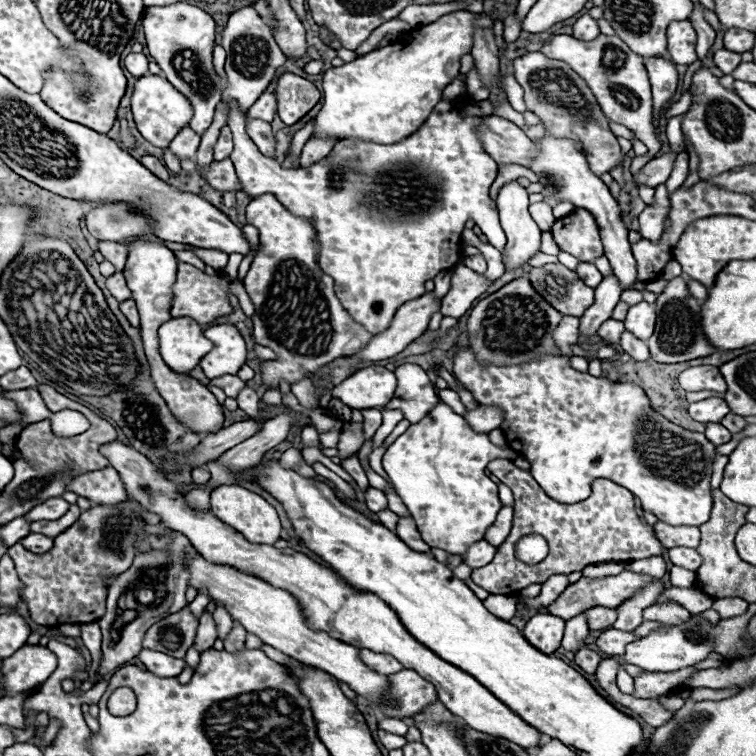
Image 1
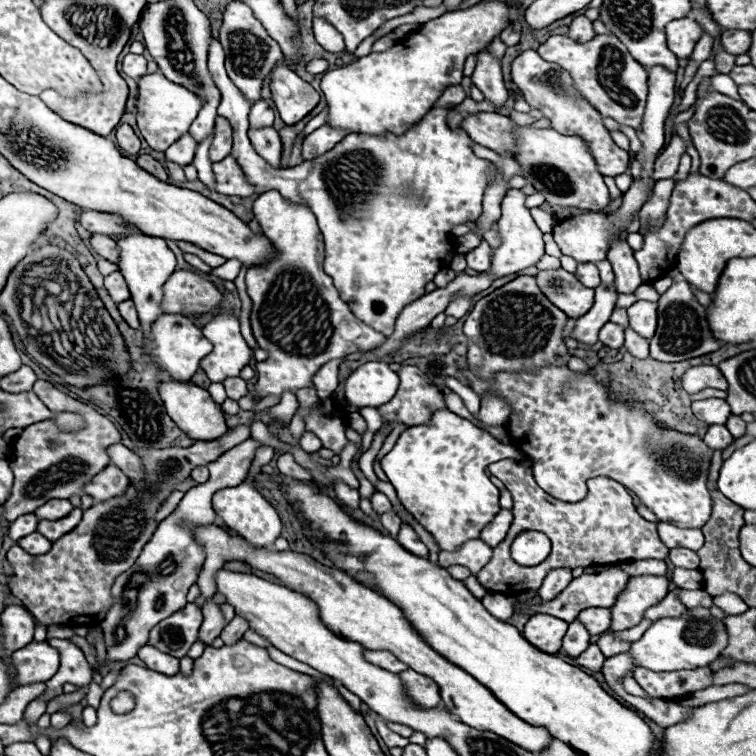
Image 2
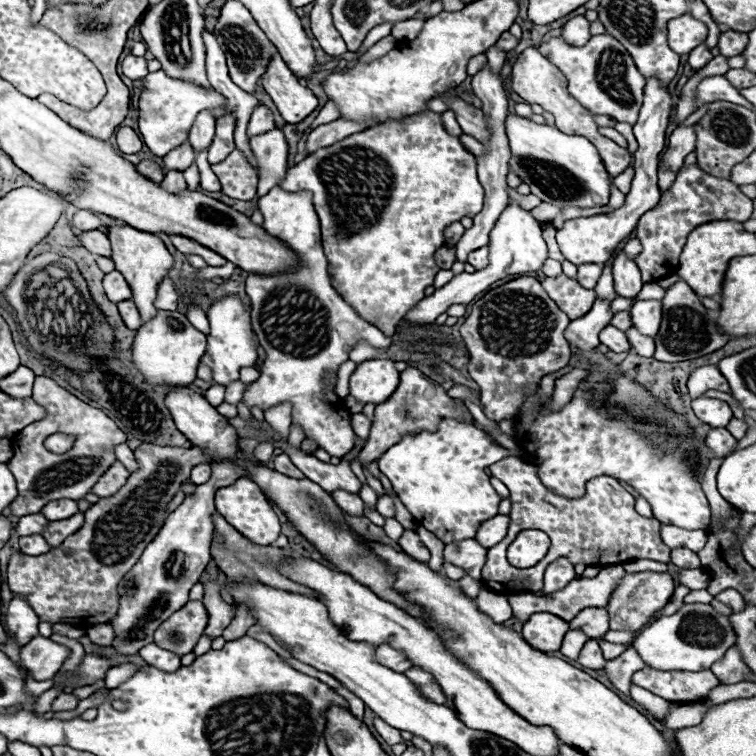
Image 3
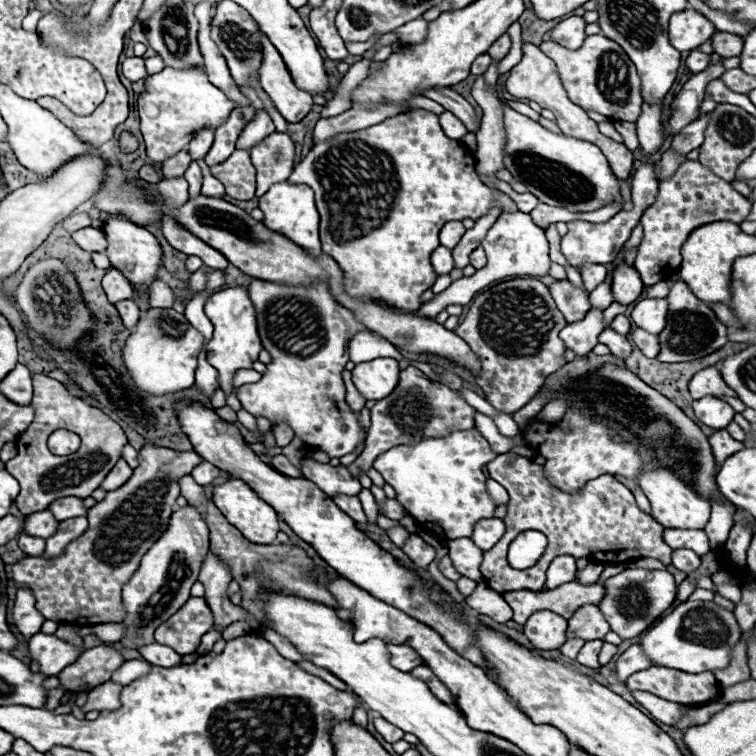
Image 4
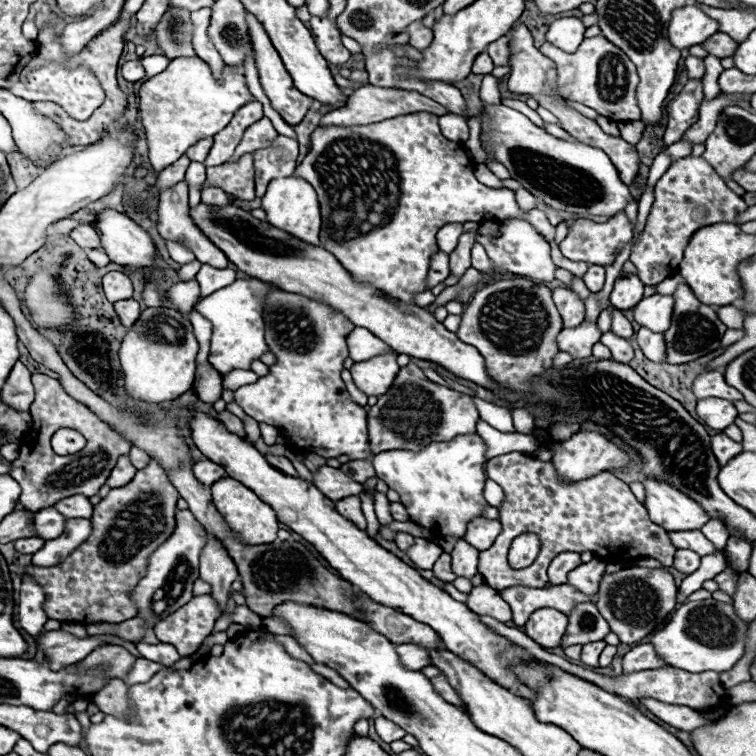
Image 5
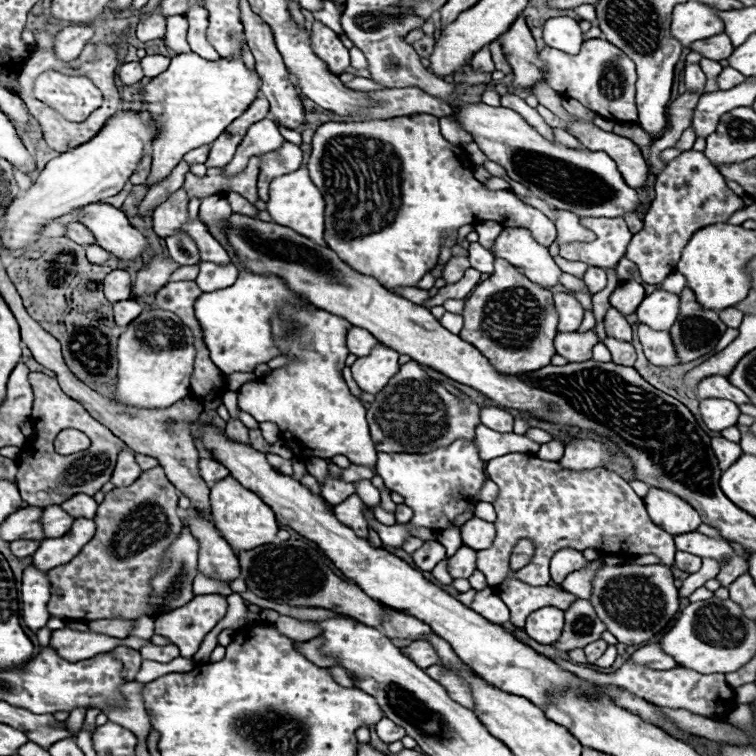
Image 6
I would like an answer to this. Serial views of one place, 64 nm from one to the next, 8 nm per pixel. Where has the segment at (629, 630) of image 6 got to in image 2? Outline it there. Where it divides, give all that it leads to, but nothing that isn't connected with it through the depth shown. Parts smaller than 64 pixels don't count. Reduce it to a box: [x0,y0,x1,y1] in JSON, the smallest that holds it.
[612,576,670,632]

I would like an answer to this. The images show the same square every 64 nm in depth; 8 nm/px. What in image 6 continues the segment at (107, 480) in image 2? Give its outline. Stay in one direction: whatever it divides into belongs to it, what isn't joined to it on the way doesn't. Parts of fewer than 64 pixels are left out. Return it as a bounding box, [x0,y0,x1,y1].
[112,450,140,486]

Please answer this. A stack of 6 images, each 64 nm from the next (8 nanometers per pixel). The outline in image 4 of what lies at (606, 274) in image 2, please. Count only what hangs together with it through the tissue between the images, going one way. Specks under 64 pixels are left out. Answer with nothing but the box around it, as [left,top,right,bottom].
[590,282,614,310]

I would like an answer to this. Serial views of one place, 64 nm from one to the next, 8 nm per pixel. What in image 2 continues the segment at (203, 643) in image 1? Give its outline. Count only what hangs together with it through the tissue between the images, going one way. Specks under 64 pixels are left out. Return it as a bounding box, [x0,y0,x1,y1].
[200,598,226,646]

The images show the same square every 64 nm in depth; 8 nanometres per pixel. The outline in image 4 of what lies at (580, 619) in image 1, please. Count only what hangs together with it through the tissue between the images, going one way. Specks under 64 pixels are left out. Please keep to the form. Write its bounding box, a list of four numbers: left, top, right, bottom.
[560,640,584,658]

